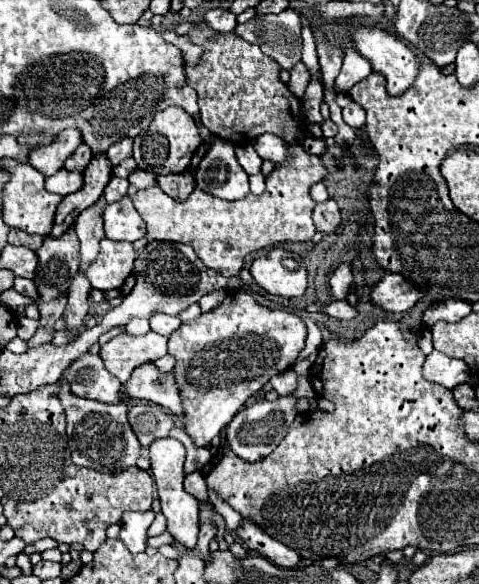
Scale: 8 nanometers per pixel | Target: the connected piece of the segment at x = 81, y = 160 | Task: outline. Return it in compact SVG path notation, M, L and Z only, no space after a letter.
M80 144L80 146L76 148L76 152L64 162L64 168L66 168L66 170L82 172L82 170L90 164L90 158L92 158L92 150L88 150L86 144Z

